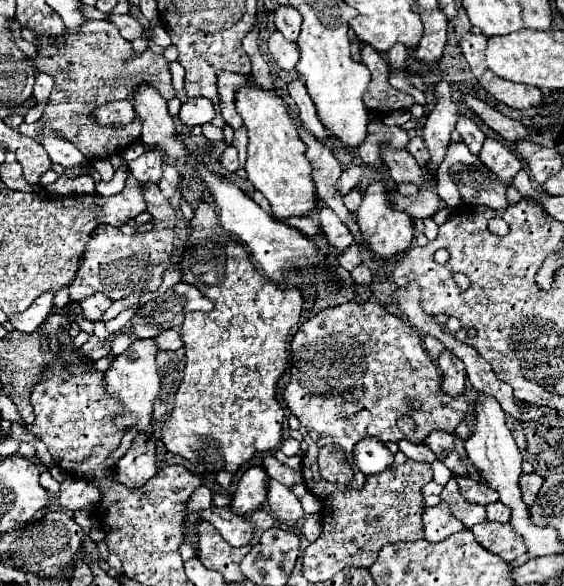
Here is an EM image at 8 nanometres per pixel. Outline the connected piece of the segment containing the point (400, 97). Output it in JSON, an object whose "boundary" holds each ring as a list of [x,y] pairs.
{"boundary":[[[362,46],[360,54],[362,54],[362,64],[366,64],[368,70],[372,72],[370,88],[366,90],[366,96],[364,96],[364,106],[370,112],[376,112],[382,116],[394,110],[410,110],[414,106],[414,98],[406,92],[392,88],[388,80],[388,74],[390,74],[388,62],[382,58],[382,54],[370,46]]]}

